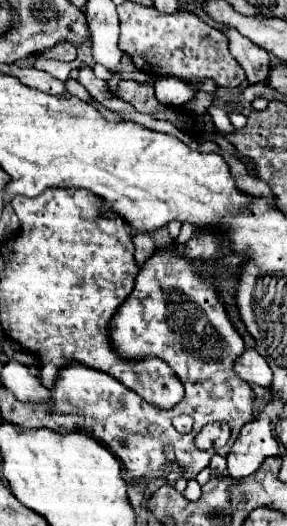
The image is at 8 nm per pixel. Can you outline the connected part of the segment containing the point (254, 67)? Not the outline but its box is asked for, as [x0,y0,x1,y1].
[222,26,270,84]

